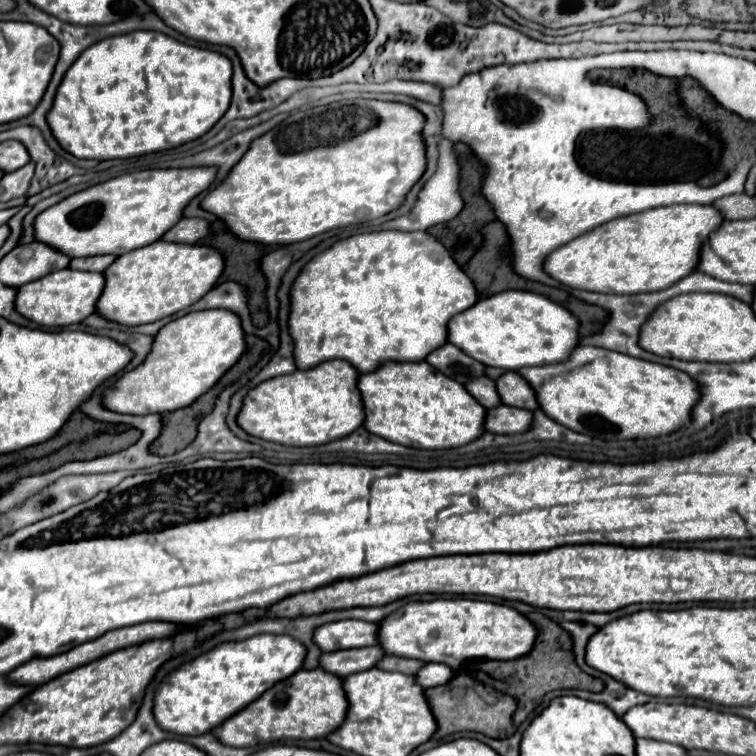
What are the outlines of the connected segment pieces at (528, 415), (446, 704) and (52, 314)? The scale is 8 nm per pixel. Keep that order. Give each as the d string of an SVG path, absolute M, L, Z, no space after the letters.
M500 405L500 407L494 407L492 411L488 411L486 427L490 433L516 435L516 433L526 433L532 427L532 421L534 421L532 411Z
M470 687L468 695L462 701L454 701L446 689L428 689L428 691L424 691L424 695L426 695L426 701L436 719L436 725L438 725L434 737L444 737L444 735L458 733L458 731L476 731L476 733L482 733L492 739L502 739L502 737L510 737L514 733L514 725L512 725L510 717L516 709L516 703L512 697L508 697L504 693L498 693L498 691L492 693L490 689L486 689L486 695L484 695L484 687L480 687L480 689Z
M60 269L38 281L22 285L16 295L16 309L30 321L44 327L68 327L84 321L96 311L96 301L104 291L104 275L76 269Z

